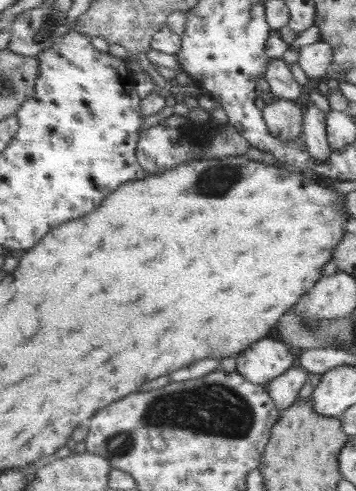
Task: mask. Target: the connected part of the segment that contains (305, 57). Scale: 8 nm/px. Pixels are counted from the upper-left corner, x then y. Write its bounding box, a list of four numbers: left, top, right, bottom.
[299,40,334,80]

